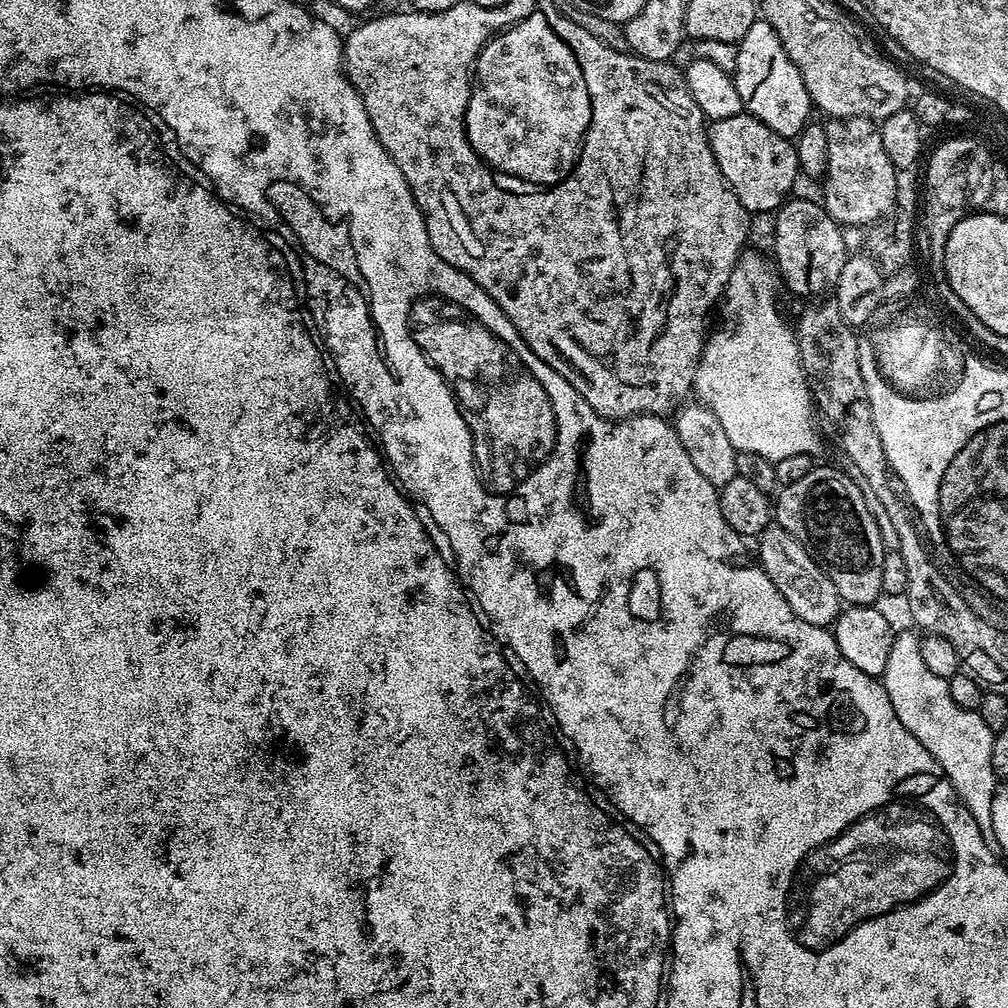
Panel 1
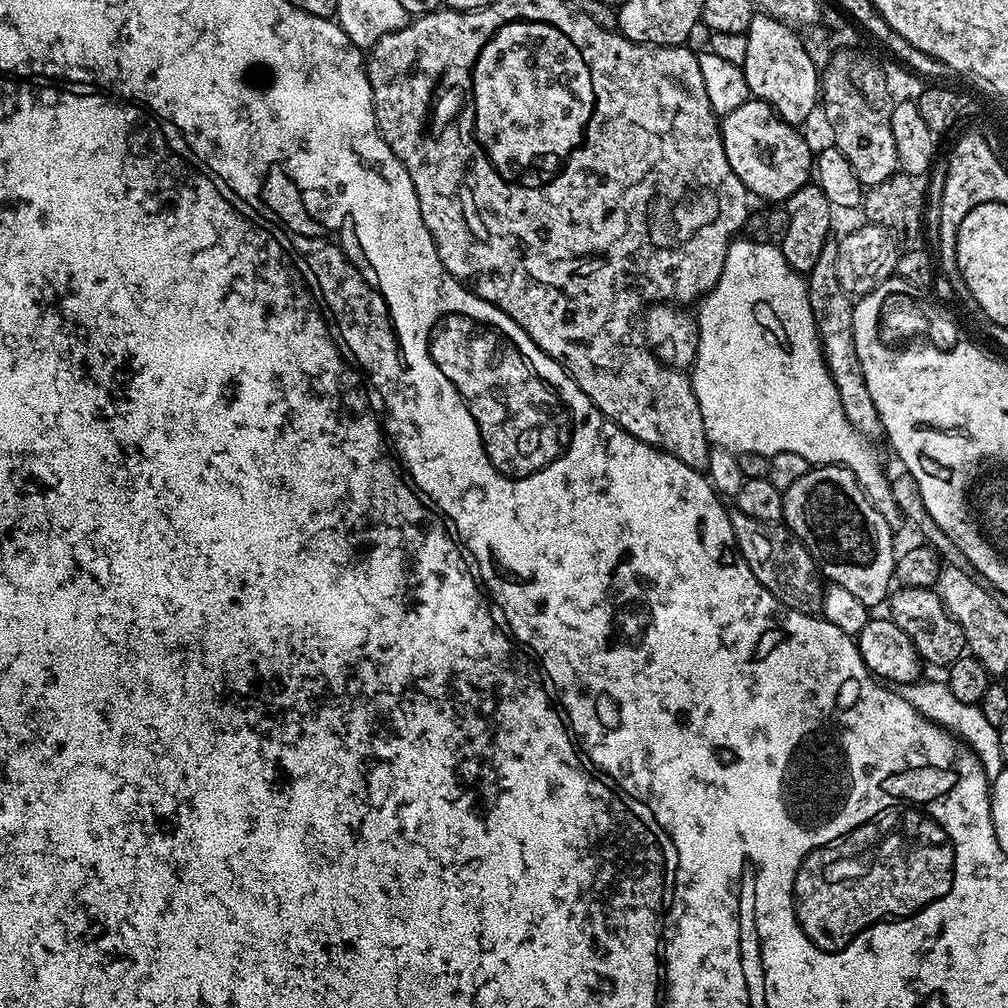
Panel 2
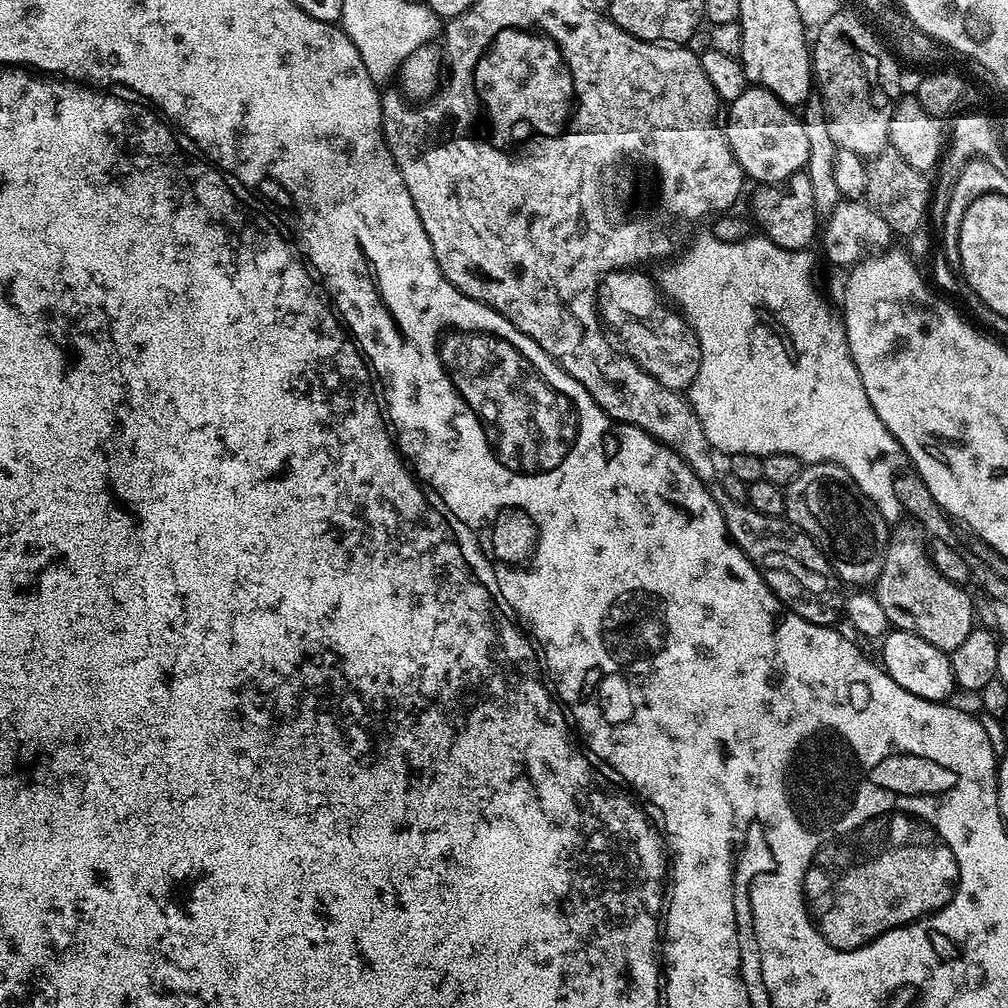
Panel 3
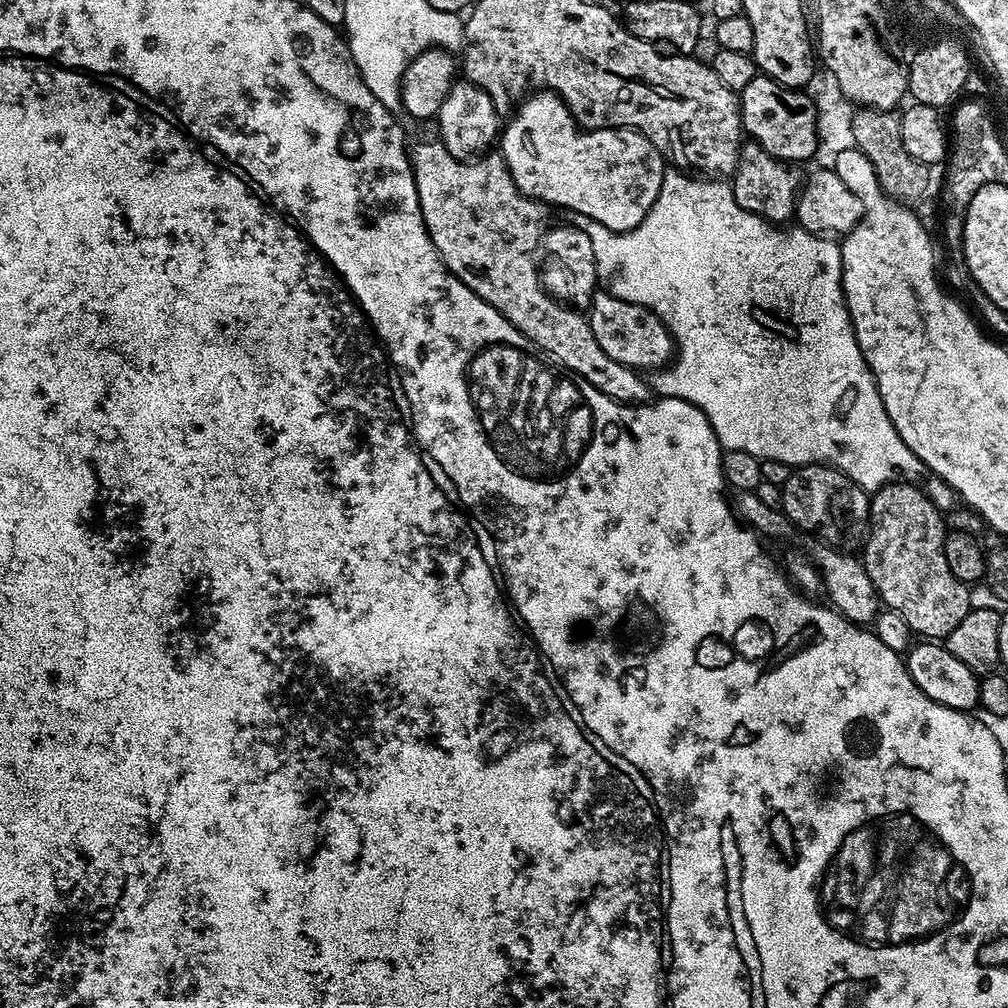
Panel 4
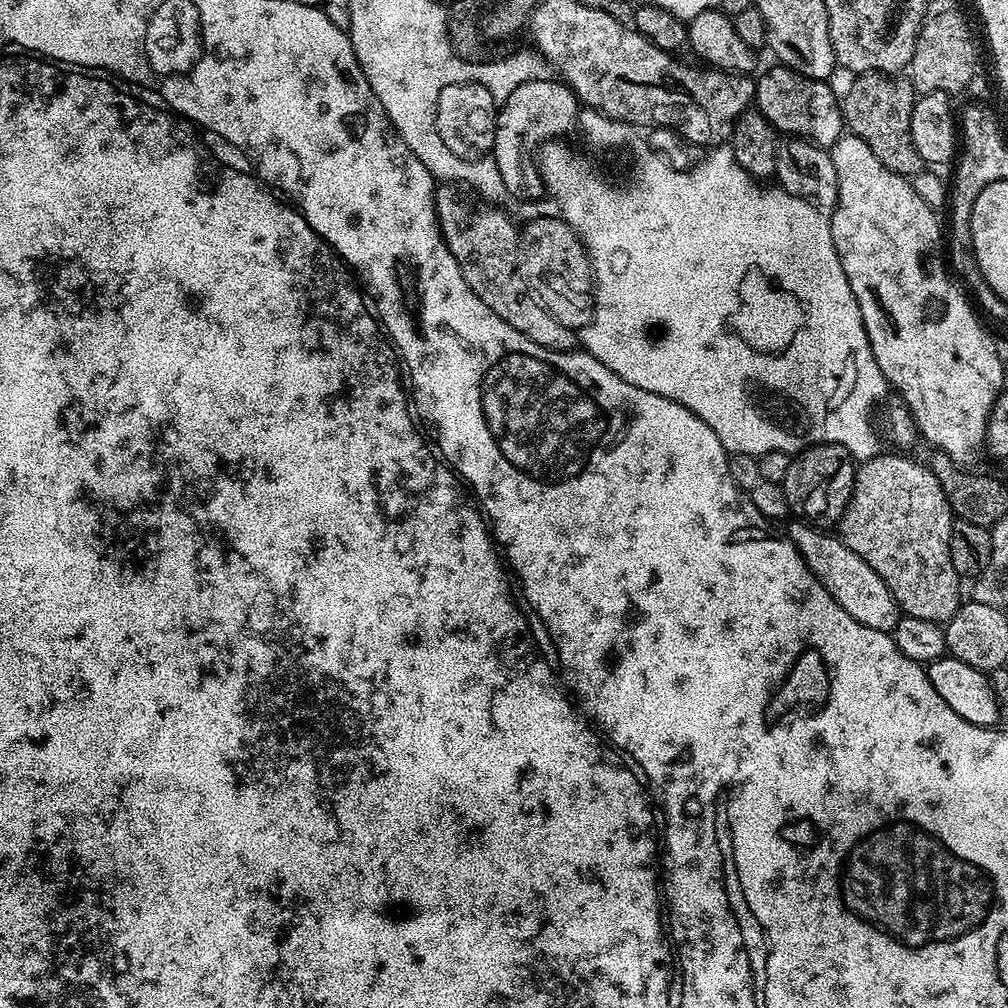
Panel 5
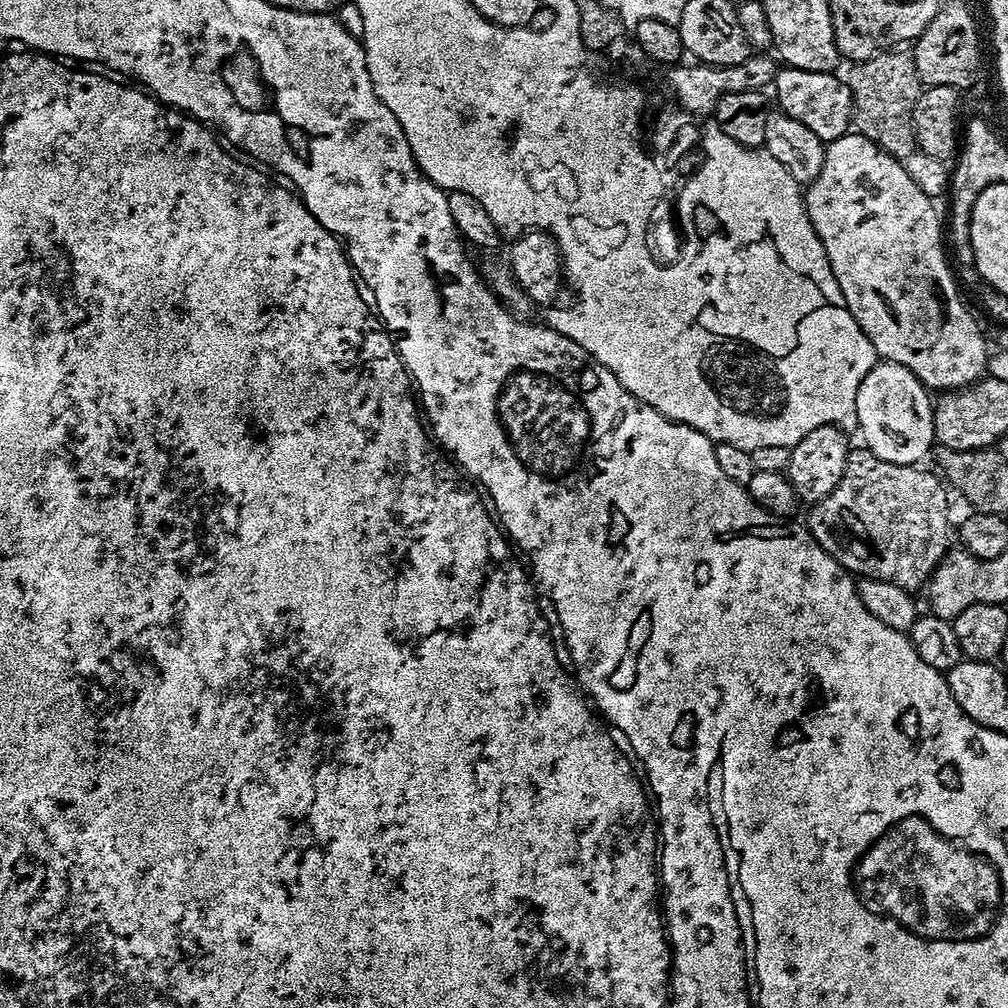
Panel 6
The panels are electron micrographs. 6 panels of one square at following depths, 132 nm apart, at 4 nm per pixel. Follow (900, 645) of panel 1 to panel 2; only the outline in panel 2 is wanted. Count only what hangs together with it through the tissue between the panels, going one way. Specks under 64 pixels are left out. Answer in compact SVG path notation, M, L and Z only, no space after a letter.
M921 679L915 684L909 684L903 689L902 694L927 720L952 733L959 738L970 749L970 751L980 759L981 766L984 767L984 773L990 778L996 777L997 774L1006 766L1002 758L1002 749L998 746L998 730L995 724L986 722L986 714L975 704L961 702L959 698L954 698L950 694L947 683L936 680Z

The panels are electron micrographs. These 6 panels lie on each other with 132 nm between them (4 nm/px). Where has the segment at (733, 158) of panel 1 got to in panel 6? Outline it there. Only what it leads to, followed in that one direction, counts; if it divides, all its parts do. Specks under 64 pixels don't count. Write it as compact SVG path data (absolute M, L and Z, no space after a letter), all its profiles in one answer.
M781 67L776 73L774 89L779 111L790 118L802 122L802 126L810 126L814 134L825 142L836 140L849 131L852 123L852 95L847 83L839 80L835 71L815 72L801 68Z

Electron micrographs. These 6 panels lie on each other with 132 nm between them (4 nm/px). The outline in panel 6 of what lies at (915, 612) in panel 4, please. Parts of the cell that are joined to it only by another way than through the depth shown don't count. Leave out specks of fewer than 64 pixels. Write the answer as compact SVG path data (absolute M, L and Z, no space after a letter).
M860 446L857 452L856 449L849 451L846 470L842 470L842 482L838 482L838 486L834 486L826 498L807 509L808 531L820 543L822 550L826 550L826 554L830 554L838 564L857 577L894 582L894 586L902 586L911 593L915 593L916 588L923 589L944 553L949 551L950 543L948 544L949 489L935 471L923 472L922 468L882 461L864 446Z

